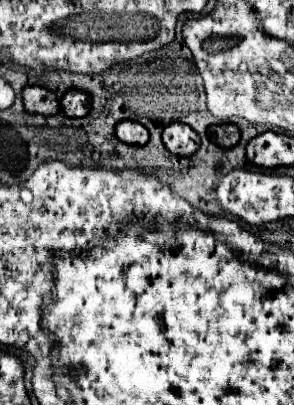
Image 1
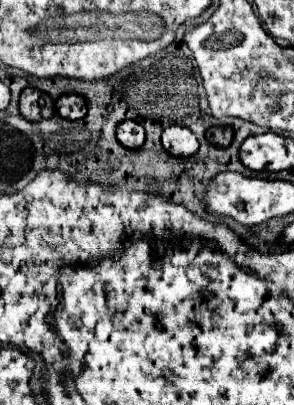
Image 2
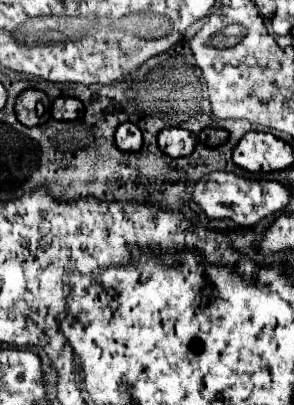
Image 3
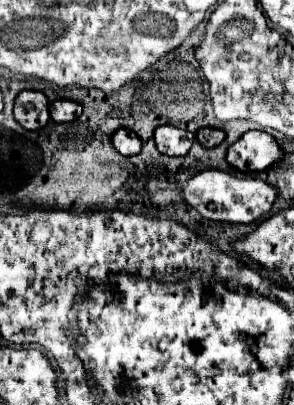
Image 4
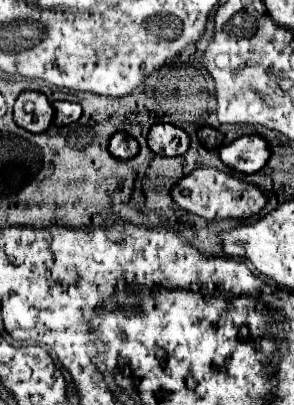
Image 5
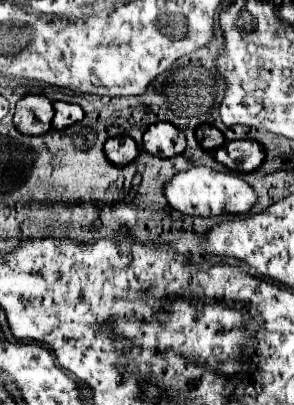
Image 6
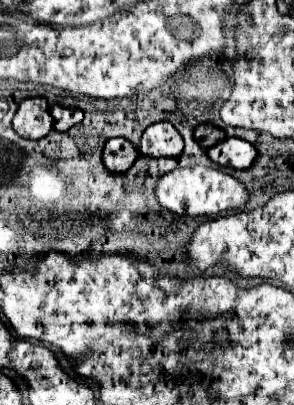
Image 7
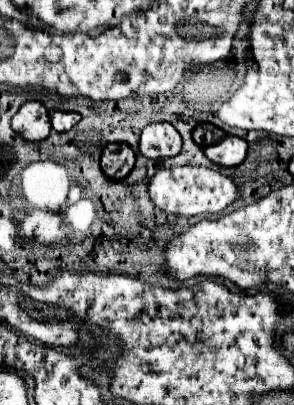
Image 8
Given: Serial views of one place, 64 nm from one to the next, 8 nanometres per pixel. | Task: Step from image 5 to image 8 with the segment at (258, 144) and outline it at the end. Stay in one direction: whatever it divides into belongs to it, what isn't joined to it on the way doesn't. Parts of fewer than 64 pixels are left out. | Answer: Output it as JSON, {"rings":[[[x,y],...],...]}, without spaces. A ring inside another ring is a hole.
{"rings":[[[226,136],[218,144],[212,144],[204,150],[208,160],[220,166],[240,166],[248,154],[248,142],[238,136]]]}

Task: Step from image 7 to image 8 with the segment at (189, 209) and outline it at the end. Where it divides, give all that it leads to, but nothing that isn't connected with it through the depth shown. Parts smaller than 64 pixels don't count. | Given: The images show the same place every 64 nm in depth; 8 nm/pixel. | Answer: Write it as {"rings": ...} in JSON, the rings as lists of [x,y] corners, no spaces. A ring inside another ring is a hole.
{"rings":[[[176,166],[172,170],[158,170],[150,180],[148,192],[152,202],[160,210],[172,212],[176,216],[186,216],[186,218],[198,216],[198,214],[222,212],[238,198],[238,186],[232,178],[204,166]]]}

